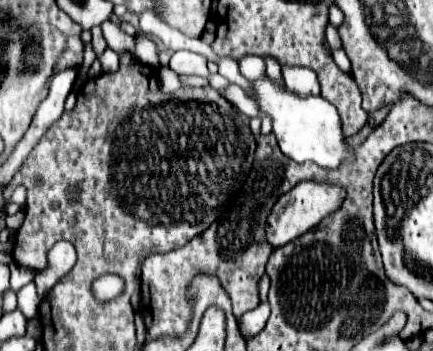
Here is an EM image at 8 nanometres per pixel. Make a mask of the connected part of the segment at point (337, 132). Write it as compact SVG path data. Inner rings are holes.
M268 74L252 82L254 102L258 104L260 116L272 120L272 134L284 156L294 162L314 162L322 168L338 168L342 160L352 158L352 148L344 142L340 116L334 104L322 96L300 96L290 92L286 86L276 84Z

